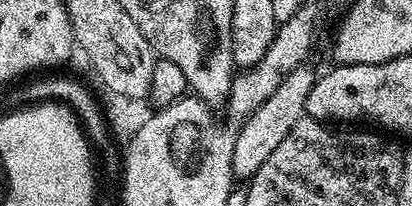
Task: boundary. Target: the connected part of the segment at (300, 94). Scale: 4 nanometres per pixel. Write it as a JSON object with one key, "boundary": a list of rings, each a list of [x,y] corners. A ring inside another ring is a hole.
{"boundary":[[[304,62],[296,66],[285,75],[275,92],[271,94],[244,122],[238,127],[235,149],[232,153],[232,170],[236,179],[248,180],[263,166],[264,161],[275,149],[280,141],[291,132],[291,128],[301,117],[304,117],[307,96],[317,79],[317,71],[311,62]]]}

